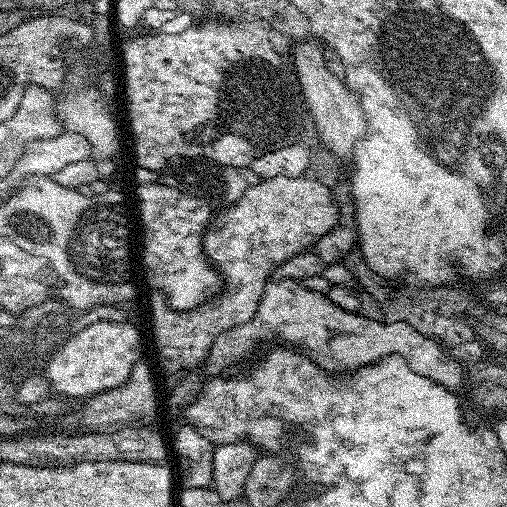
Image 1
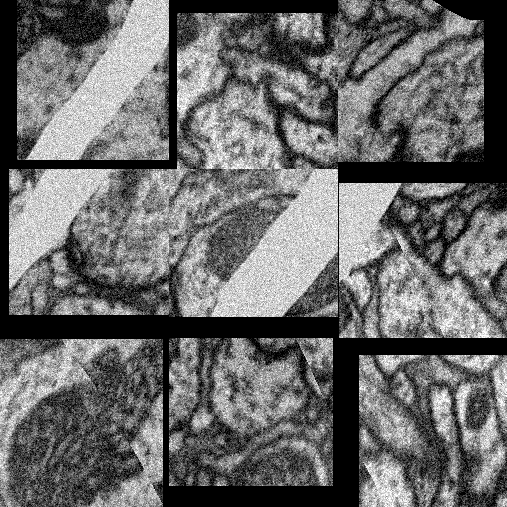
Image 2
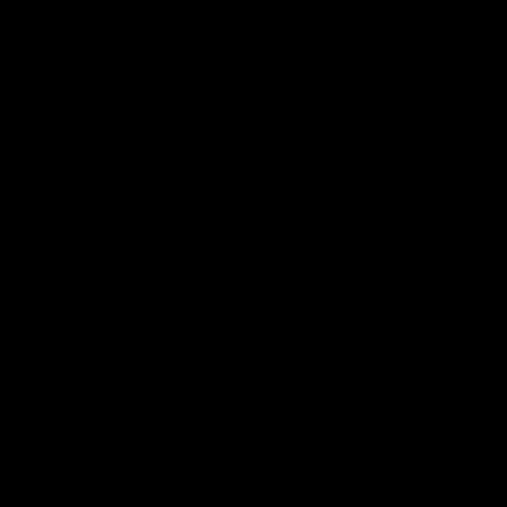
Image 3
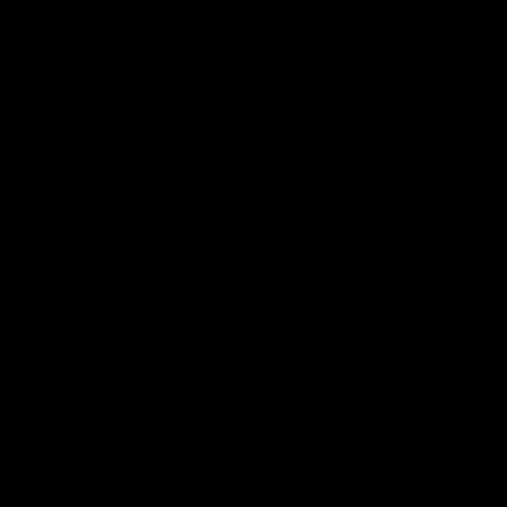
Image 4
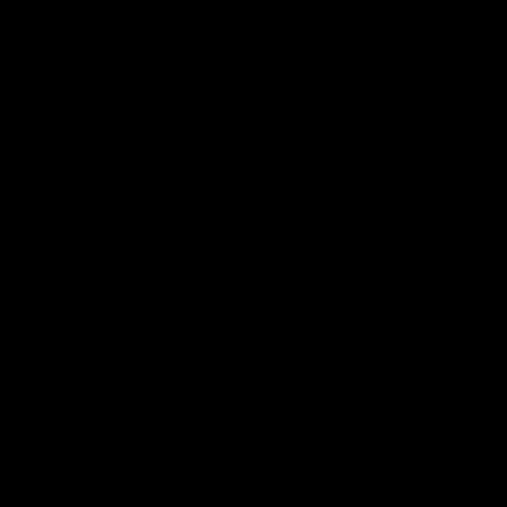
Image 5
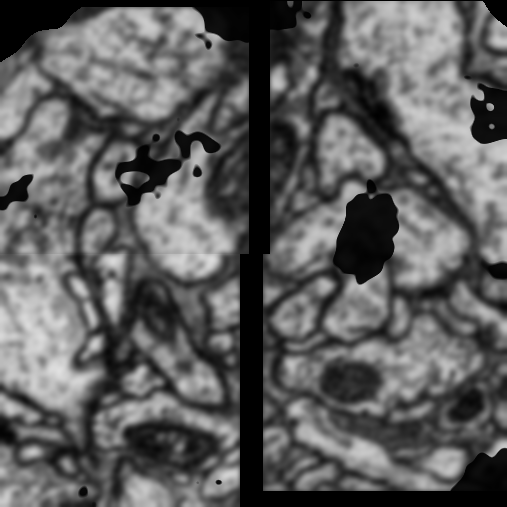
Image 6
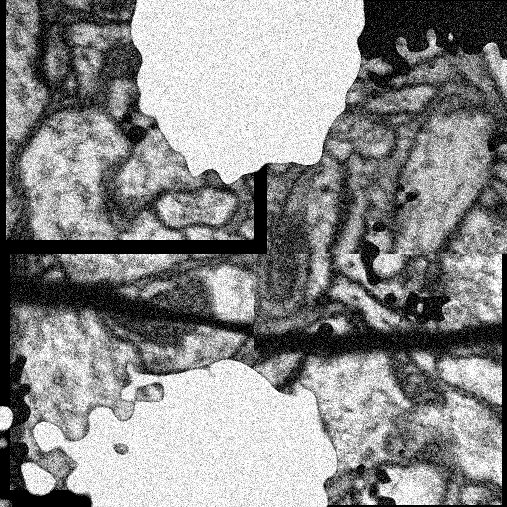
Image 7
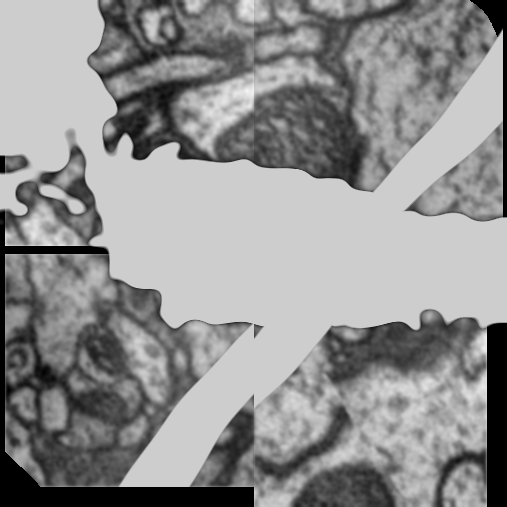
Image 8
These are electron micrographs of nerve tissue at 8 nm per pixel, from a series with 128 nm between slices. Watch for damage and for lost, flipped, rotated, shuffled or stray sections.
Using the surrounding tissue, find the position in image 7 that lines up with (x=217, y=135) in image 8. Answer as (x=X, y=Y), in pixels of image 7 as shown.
(x=229, y=274)

